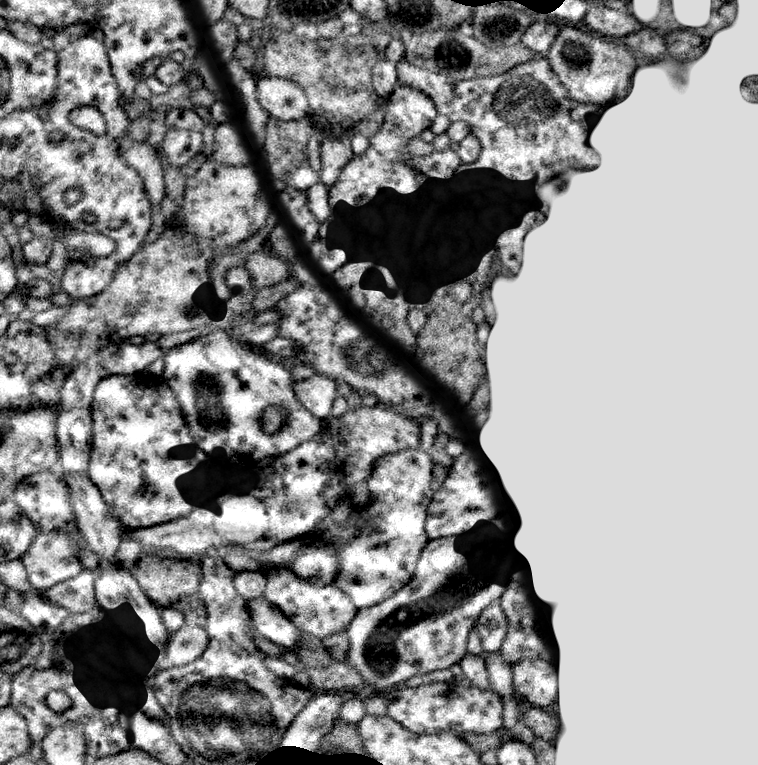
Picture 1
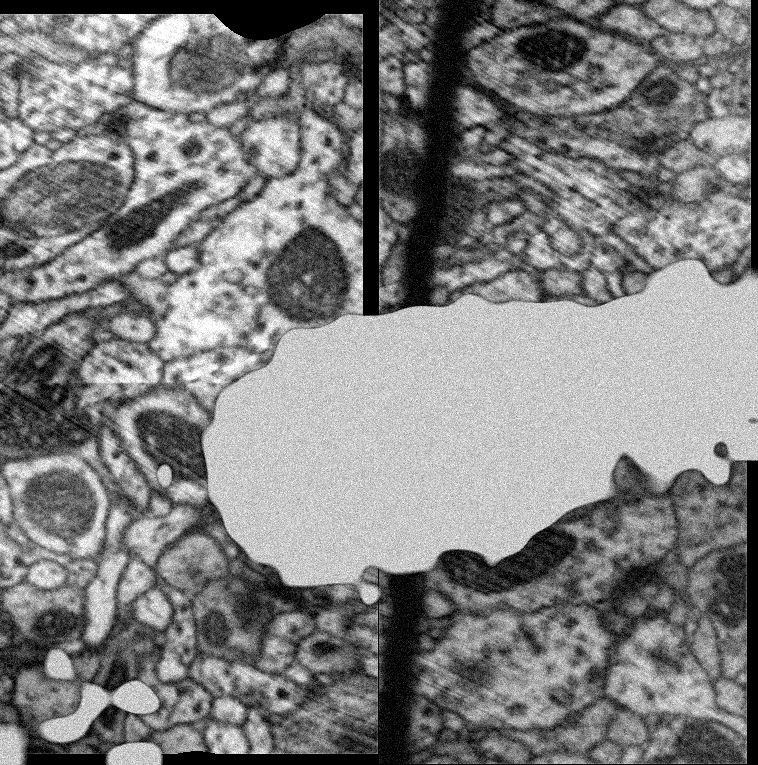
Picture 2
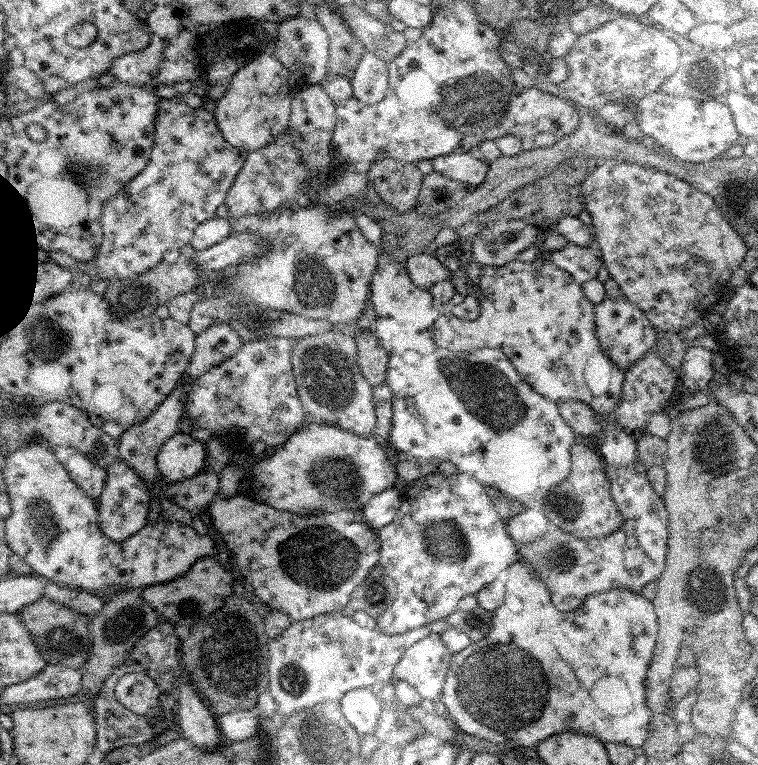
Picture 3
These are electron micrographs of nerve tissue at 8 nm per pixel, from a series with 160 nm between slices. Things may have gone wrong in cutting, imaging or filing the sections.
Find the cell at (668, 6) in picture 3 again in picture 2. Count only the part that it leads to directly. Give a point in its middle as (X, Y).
(629, 22)

